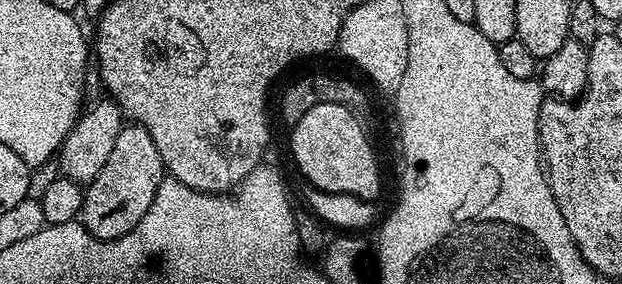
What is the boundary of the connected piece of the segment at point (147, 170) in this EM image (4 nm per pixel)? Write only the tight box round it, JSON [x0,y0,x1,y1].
[79,122,166,239]

